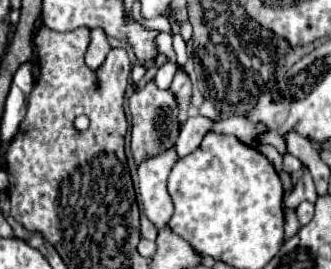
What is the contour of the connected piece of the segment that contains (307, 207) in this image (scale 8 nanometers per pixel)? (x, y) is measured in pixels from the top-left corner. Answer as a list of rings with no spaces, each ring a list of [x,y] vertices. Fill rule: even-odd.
[[[301,202],[299,206],[297,206],[297,218],[299,218],[299,222],[301,224],[309,224],[311,222],[311,218],[313,218],[313,212],[315,212],[315,206],[311,204],[311,202]]]

